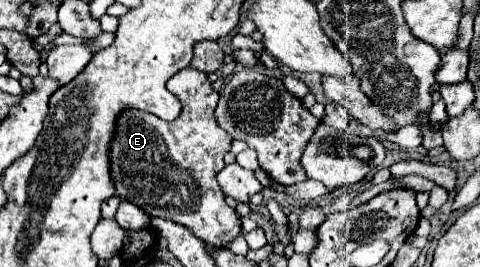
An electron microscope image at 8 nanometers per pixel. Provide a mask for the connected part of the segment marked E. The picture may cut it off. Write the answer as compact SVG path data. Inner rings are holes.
M188 66L176 72L170 80L172 94L182 102L182 112L172 122L162 122L158 116L142 110L126 110L118 120L116 138L112 142L110 160L112 160L112 182L116 194L122 200L128 200L142 208L148 216L160 216L176 224L186 226L198 240L204 240L206 246L226 248L240 234L240 218L234 208L224 202L224 192L216 182L216 174L226 166L224 154L230 150L230 134L222 130L214 118L218 104L218 92L212 90L204 72Z

